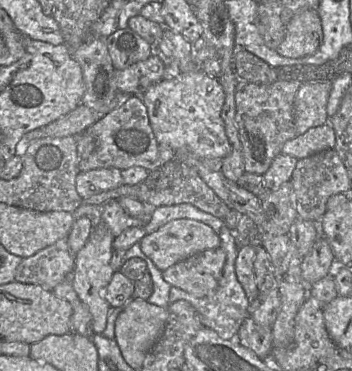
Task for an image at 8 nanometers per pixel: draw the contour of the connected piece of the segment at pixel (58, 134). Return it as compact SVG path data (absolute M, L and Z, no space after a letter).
M117 92L116 97L111 102L96 102L92 106L80 103L74 110L61 118L27 132L17 144L16 155L23 158L30 141L42 138L61 138L84 132L109 112L125 104L131 96Z

